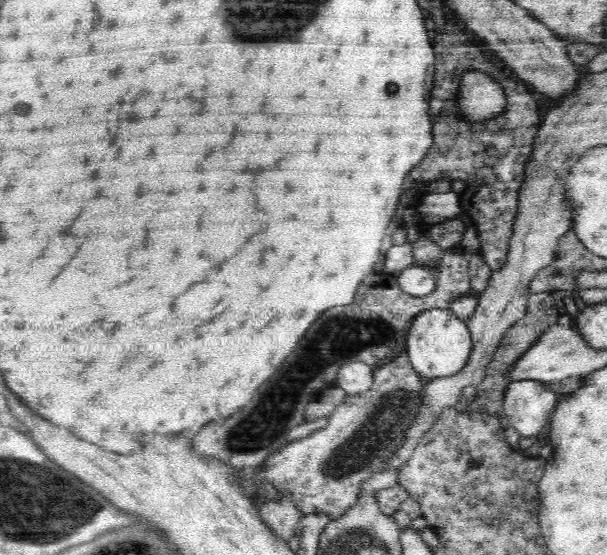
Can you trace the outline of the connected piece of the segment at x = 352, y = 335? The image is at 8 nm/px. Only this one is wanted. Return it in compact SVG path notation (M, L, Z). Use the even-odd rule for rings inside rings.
M423 231L412 243L415 262L428 268L436 268L435 291L422 297L409 296L397 286L387 284L360 285L356 298L351 305L342 309L326 309L322 317L314 321L308 333L300 339L294 353L286 357L280 371L272 375L254 393L250 405L244 405L226 425L212 423L192 439L196 453L204 457L216 458L232 467L242 469L262 465L270 455L282 449L288 442L286 436L296 425L306 423L304 409L316 397L314 393L334 384L335 377L342 365L351 361L363 361L368 366L384 366L405 349L405 336L412 318L420 312L432 309L449 309L450 305L470 291L469 256L461 247L442 249L427 237Z

